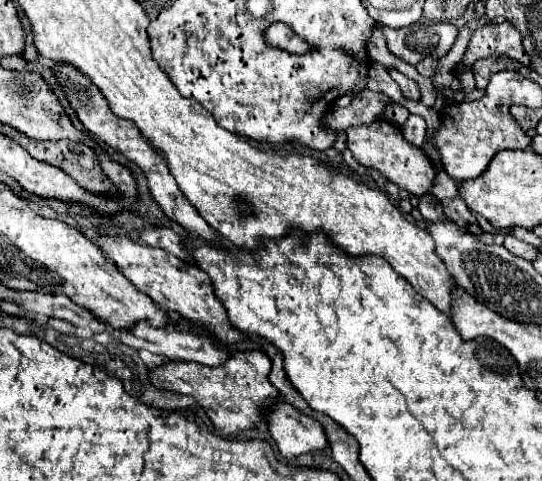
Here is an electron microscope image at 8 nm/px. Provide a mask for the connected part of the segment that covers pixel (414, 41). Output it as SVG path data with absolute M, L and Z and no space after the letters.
M420 19L418 23L402 29L382 27L388 47L394 55L432 55L444 57L458 37L458 29L448 23Z

